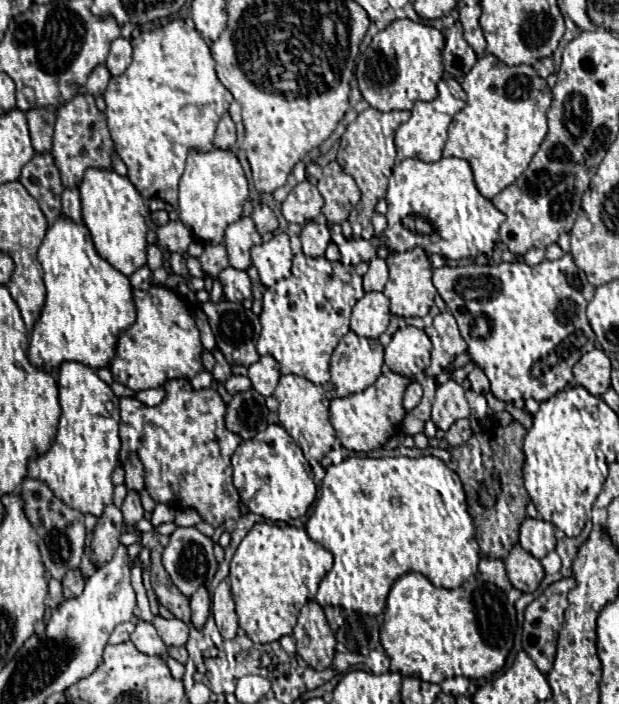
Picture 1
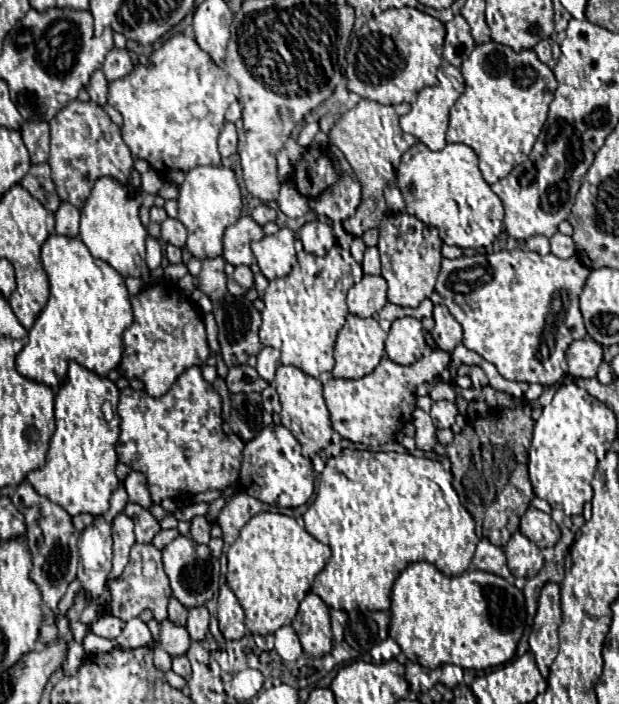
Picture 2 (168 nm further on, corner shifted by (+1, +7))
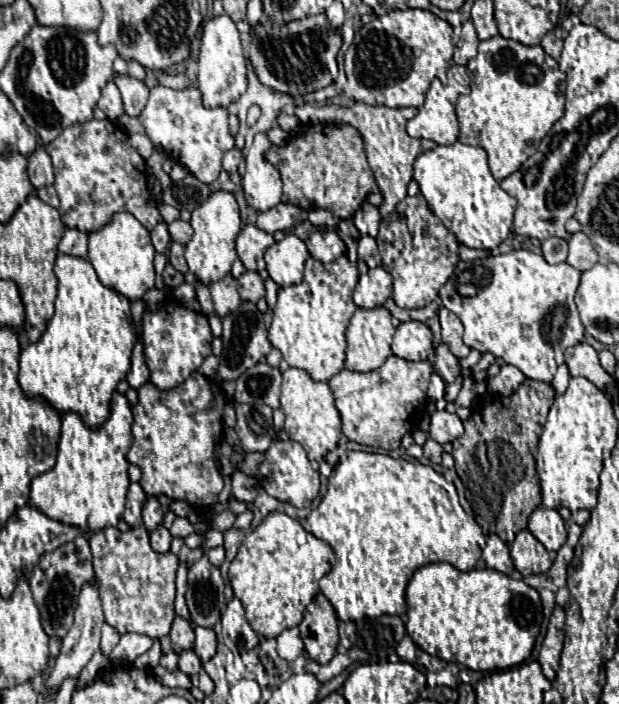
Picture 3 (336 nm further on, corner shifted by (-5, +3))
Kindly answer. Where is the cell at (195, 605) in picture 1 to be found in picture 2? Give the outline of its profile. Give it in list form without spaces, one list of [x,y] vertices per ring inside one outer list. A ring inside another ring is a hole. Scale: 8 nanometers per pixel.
[[[190,609],[186,631],[192,641],[202,641],[208,633],[208,609]]]

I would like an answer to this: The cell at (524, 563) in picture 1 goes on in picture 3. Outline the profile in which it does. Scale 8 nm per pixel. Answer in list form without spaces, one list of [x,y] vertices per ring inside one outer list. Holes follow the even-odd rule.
[[[520,531],[516,535],[514,543],[510,545],[510,555],[512,555],[514,567],[522,573],[522,577],[542,575],[552,565],[548,551],[530,531]]]

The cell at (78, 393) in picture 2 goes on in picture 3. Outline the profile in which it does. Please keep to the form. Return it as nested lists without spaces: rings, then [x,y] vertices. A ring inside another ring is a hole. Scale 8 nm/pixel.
[[[122,393],[112,395],[110,415],[98,427],[90,429],[82,417],[74,411],[62,415],[62,435],[58,443],[56,465],[32,479],[30,501],[50,519],[60,523],[78,525],[90,533],[96,533],[108,525],[116,525],[122,517],[128,491],[128,461],[126,451],[132,441],[132,409]]]

